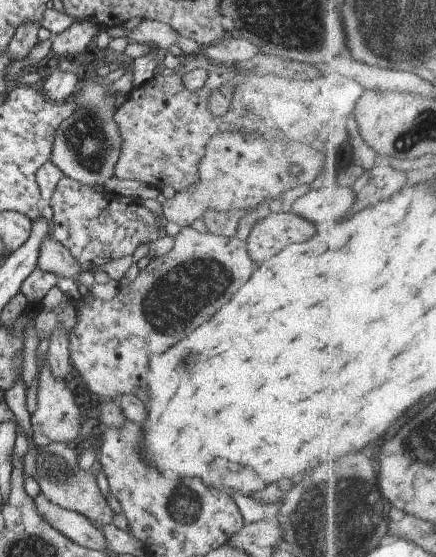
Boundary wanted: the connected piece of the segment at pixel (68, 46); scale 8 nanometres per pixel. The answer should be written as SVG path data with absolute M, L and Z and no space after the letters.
M82 20L72 23L68 29L53 37L54 39L52 39L49 50L54 55L64 55L69 58L75 53L84 51L88 43L95 39L98 30L93 20Z

